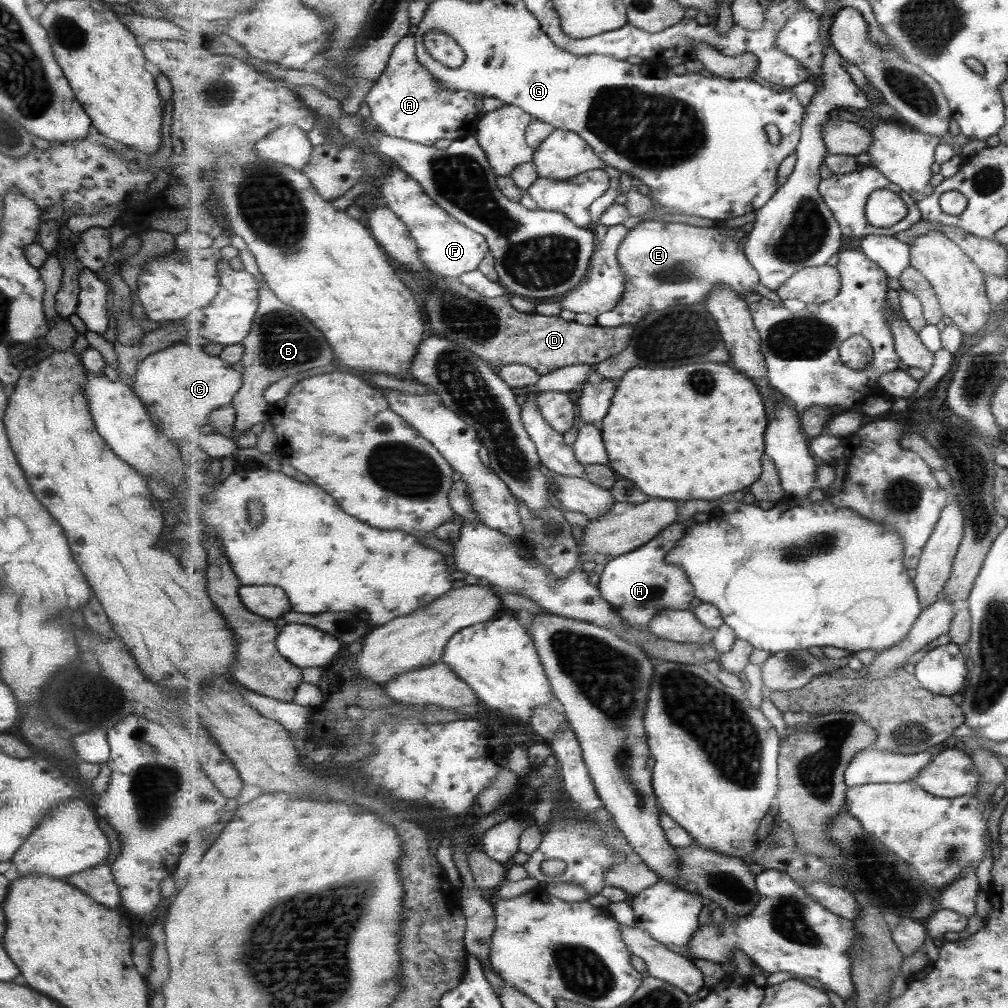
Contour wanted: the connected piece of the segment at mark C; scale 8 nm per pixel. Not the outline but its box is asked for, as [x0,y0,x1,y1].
[133,340,244,447]

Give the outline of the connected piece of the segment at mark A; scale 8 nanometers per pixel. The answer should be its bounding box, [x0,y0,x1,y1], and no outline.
[365,34,481,146]

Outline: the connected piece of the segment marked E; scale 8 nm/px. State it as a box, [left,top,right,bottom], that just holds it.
[596,220,760,328]

